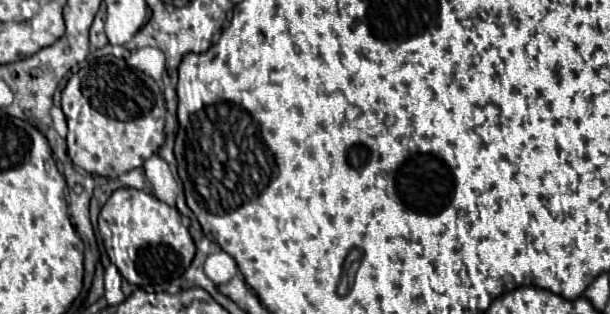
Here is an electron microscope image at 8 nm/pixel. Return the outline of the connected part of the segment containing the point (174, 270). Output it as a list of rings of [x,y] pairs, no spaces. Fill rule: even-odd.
[[[118,188],[108,202],[104,204],[104,208],[100,210],[98,216],[98,228],[104,240],[104,248],[106,254],[110,256],[110,262],[120,270],[120,274],[136,286],[154,286],[154,284],[166,284],[172,282],[174,278],[182,276],[186,272],[186,268],[190,266],[192,258],[194,258],[194,242],[188,234],[188,228],[182,224],[180,212],[172,206],[166,206],[164,202],[158,202],[158,198],[154,198],[152,194],[144,192],[144,190],[136,190],[136,188]]]

